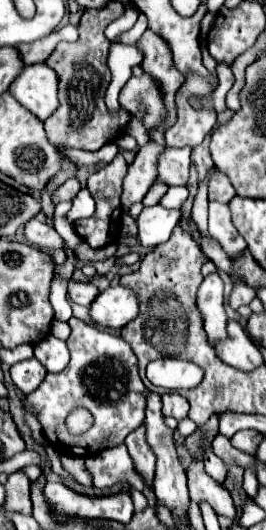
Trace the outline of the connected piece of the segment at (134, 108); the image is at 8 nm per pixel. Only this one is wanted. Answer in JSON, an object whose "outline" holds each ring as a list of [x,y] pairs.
{"outline":[[[143,73],[139,77],[133,75],[121,89],[119,103],[127,113],[139,117],[147,133],[151,133],[165,121],[163,97],[157,81],[149,73]]]}

